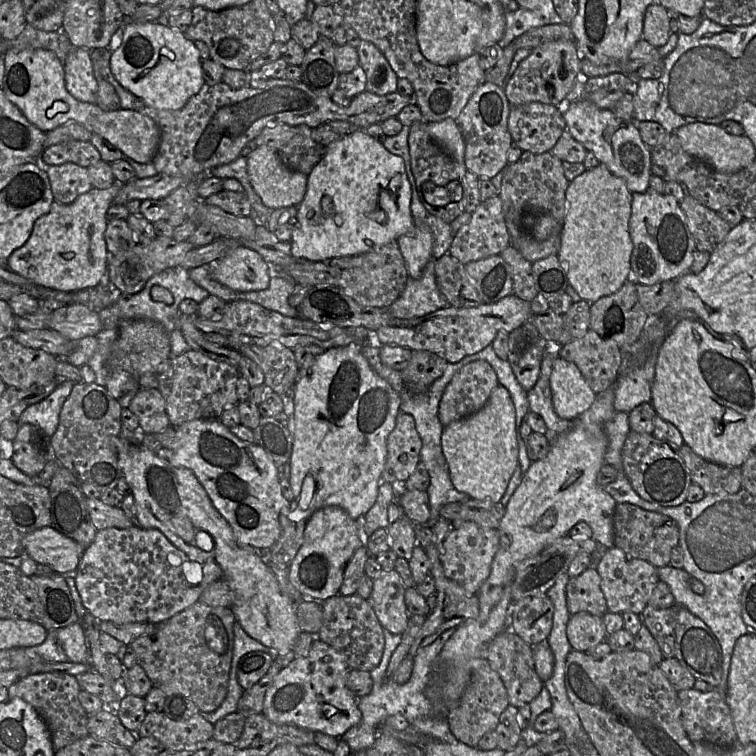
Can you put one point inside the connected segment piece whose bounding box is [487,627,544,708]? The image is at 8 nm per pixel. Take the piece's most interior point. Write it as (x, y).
(511, 657)

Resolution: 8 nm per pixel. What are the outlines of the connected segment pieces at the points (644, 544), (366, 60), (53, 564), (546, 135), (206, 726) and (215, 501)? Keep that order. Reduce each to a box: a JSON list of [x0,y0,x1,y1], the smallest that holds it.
[[613,503,679,567],[357,40,398,96],[23,526,85,577],[508,102,565,154],[137,711,214,751],[158,419,290,549]]

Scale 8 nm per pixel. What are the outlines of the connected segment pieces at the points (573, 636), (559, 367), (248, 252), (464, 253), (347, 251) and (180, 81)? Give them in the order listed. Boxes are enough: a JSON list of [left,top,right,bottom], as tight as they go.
[[566,612,608,652],[549,356,597,420],[206,246,274,292],[448,195,509,265],[290,129,415,261],[110,22,205,111]]

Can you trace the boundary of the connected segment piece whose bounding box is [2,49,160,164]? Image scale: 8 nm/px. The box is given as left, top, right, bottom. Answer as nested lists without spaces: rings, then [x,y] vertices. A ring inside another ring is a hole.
[[[11,49],[4,54],[2,89],[26,119],[43,132],[66,123],[79,123],[105,138],[124,156],[142,164],[152,162],[160,142],[155,120],[134,109],[103,111],[96,104],[75,99],[66,89],[63,62],[47,49]]]

